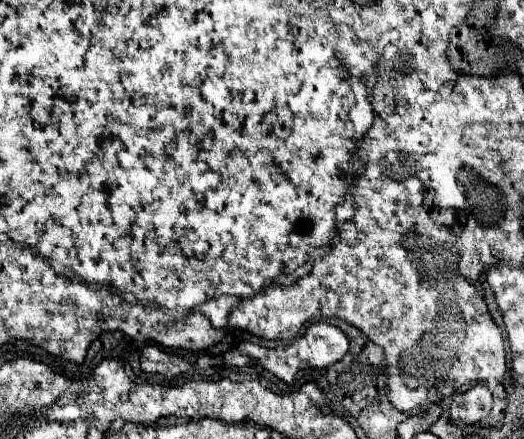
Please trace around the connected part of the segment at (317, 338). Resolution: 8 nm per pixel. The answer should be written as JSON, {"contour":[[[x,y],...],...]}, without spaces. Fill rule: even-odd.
{"contour":[[[315,322],[313,326],[309,326],[309,330],[297,342],[293,342],[287,348],[265,348],[265,346],[247,342],[247,340],[239,342],[233,348],[233,366],[237,366],[237,368],[241,368],[241,366],[261,366],[261,368],[267,368],[277,378],[281,378],[283,382],[291,384],[297,370],[331,366],[347,354],[347,348],[349,348],[349,340],[337,326],[327,324],[327,322]]]}

